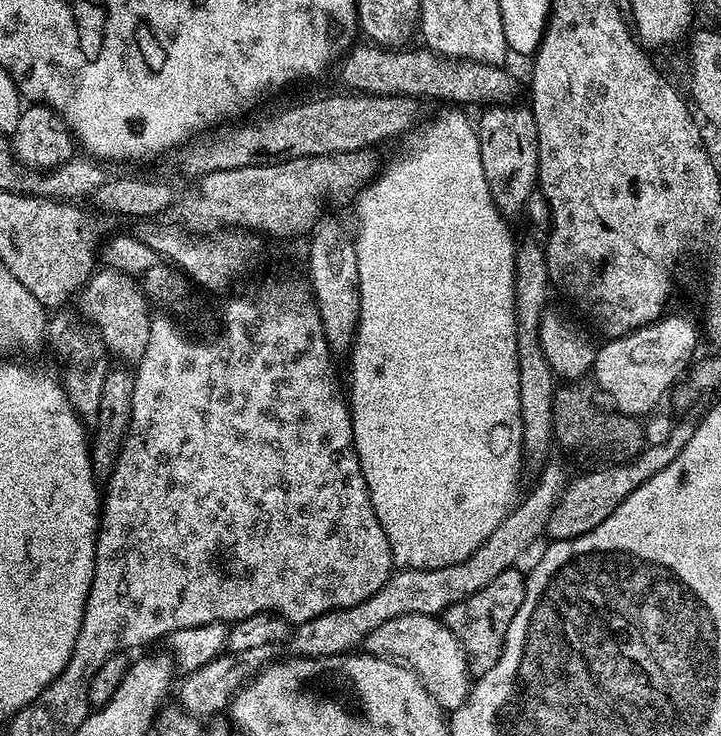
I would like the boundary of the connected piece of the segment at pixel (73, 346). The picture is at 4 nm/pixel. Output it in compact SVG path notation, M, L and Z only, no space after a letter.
M68 310L61 311L57 318L49 319L47 343L52 343L56 360L60 363L58 376L64 385L64 393L76 416L85 426L95 426L98 422L98 406L102 403L102 386L110 367L110 350L100 333L79 314L71 316Z

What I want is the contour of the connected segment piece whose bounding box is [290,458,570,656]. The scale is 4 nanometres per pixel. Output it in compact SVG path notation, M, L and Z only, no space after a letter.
M555 458L549 459L547 463L539 469L540 478L536 485L527 492L517 503L516 507L508 513L508 516L462 562L454 566L442 566L441 568L402 568L393 571L380 589L370 598L366 598L360 604L355 604L349 608L337 608L334 612L327 612L318 618L310 618L306 622L295 625L290 632L290 650L292 656L338 656L347 654L357 647L356 644L365 639L367 633L372 632L382 622L390 622L390 618L399 616L409 616L410 614L422 614L423 616L439 617L454 602L462 602L470 594L482 590L502 570L515 568L521 562L520 555L535 542L541 535L548 531L550 514L558 502L558 498L564 493L564 487L569 484L570 474L564 464L559 464Z

